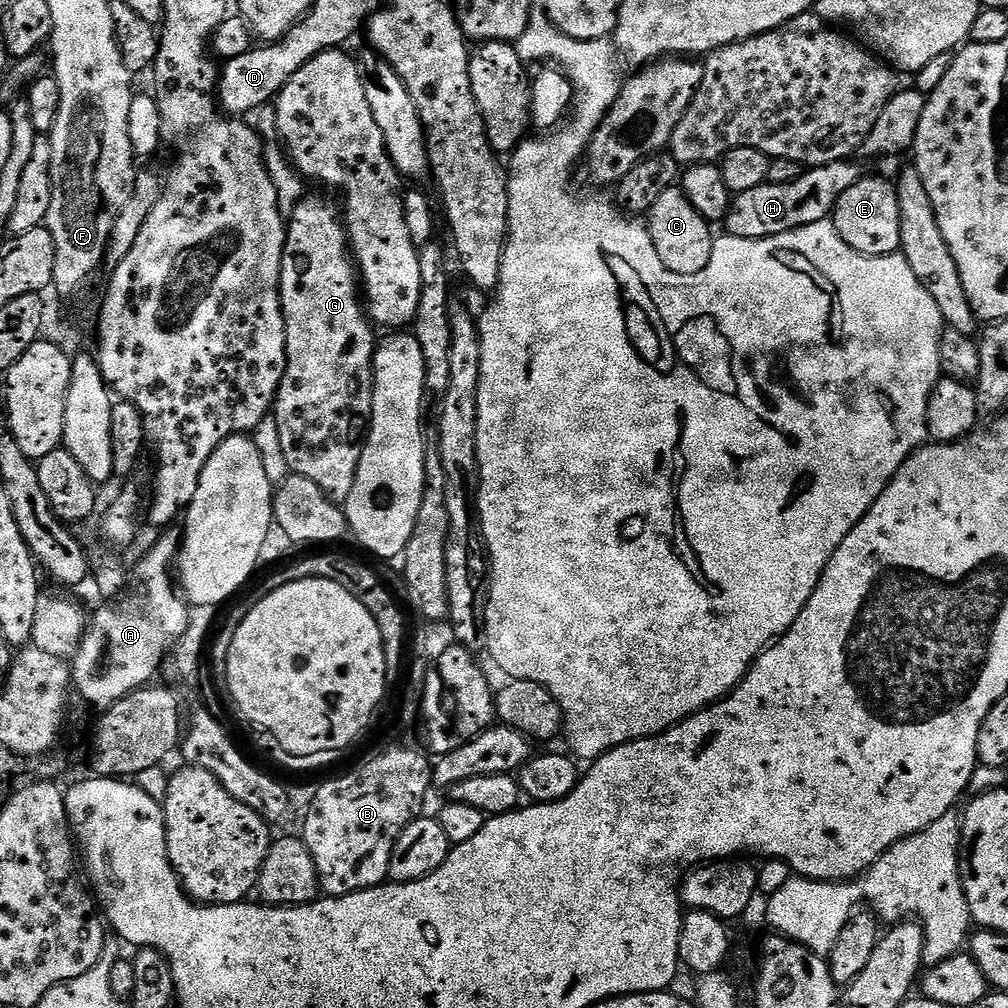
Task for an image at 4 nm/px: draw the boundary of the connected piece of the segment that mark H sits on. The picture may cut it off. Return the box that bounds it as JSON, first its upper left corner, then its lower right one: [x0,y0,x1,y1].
[722,158,866,240]

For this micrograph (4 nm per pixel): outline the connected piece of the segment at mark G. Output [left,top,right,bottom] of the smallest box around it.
[274,194,378,502]

